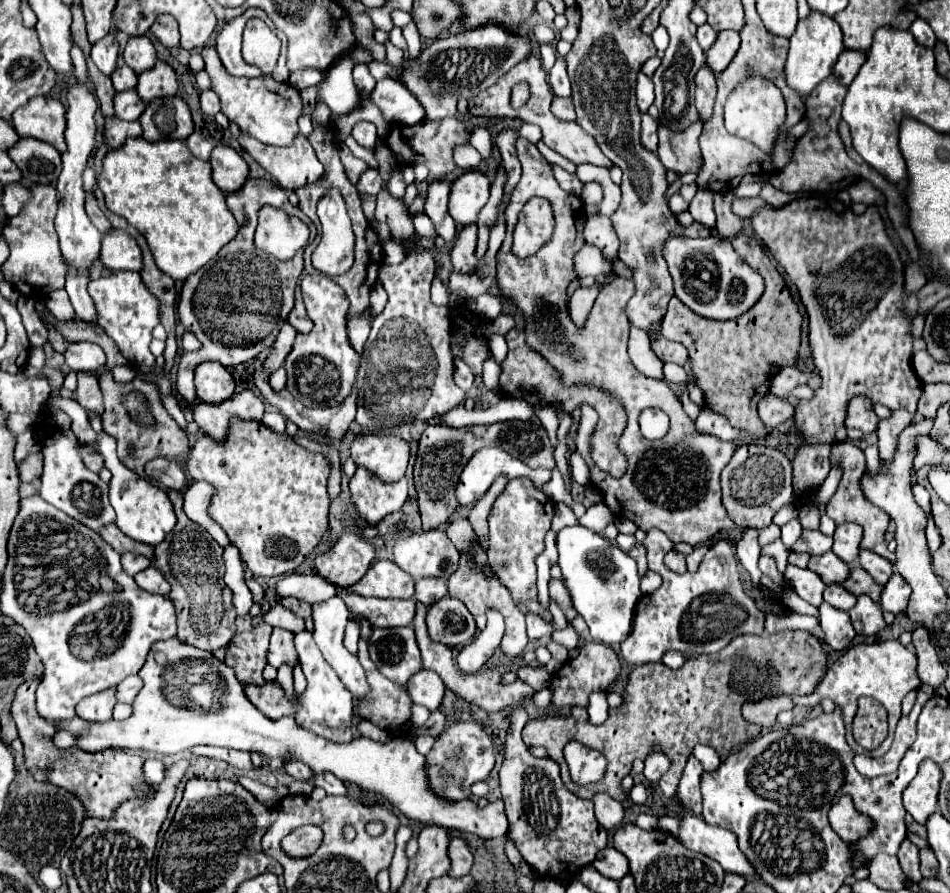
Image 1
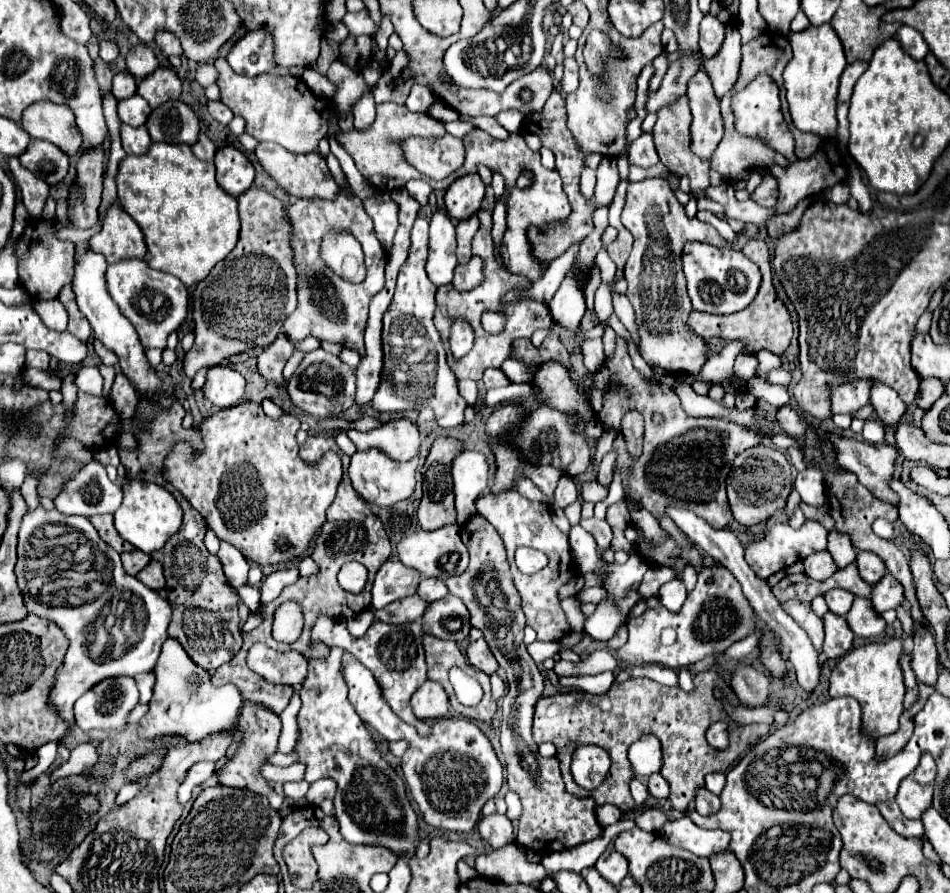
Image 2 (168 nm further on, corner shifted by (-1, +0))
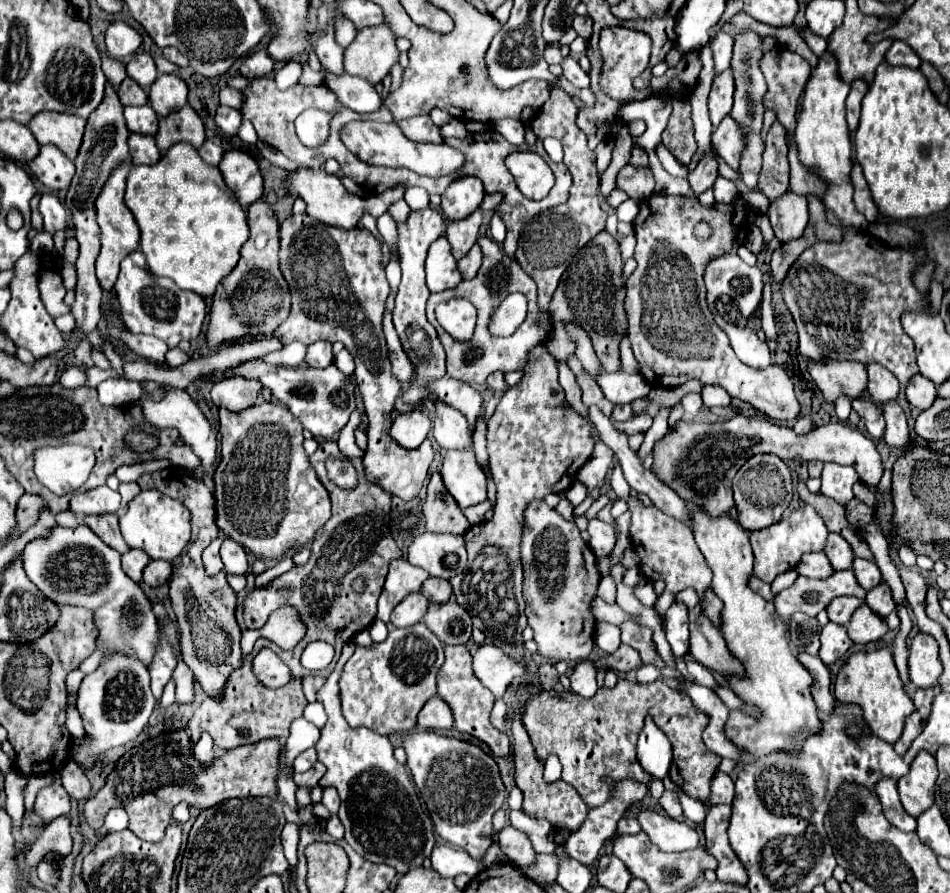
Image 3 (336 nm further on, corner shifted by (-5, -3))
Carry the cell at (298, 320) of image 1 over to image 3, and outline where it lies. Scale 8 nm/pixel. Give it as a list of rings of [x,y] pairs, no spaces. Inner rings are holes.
[[[294,213],[280,225],[280,267],[292,289],[292,311],[290,311],[290,317],[276,329],[274,333],[276,339],[282,341],[284,345],[292,341],[302,341],[304,345],[310,345],[322,339],[330,343],[340,341],[344,349],[352,353],[354,363],[356,363],[354,379],[362,393],[366,415],[368,415],[368,447],[362,457],[366,477],[372,483],[380,485],[384,491],[400,497],[402,501],[414,499],[420,493],[422,483],[428,475],[434,449],[430,441],[424,441],[418,449],[412,449],[412,451],[400,449],[400,445],[396,445],[396,441],[392,441],[392,437],[388,435],[388,429],[392,425],[390,411],[394,409],[394,403],[400,397],[400,383],[392,379],[390,375],[386,341],[384,341],[384,333],[380,325],[386,299],[390,295],[390,285],[388,285],[384,267],[382,267],[382,241],[364,227],[340,229],[334,225],[324,225],[308,217],[306,213],[300,213],[300,215]]]

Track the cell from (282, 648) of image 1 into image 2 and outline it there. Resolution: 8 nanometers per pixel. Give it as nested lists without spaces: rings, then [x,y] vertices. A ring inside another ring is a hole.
[[[263,643],[254,644],[246,658],[248,666],[272,684],[302,684],[308,674],[308,662],[298,652],[279,652]]]

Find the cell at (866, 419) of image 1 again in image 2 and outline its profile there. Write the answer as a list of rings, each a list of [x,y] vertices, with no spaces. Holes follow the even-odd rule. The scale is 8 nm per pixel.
[[[854,380],[854,382],[844,382],[840,386],[832,388],[832,412],[834,414],[852,414],[858,408],[866,406],[870,402],[870,388],[872,380]]]

